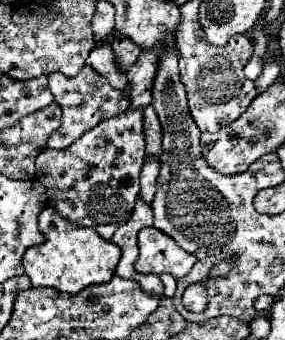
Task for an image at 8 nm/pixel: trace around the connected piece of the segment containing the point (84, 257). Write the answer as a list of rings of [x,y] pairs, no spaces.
[[[46,206],[40,214],[40,232],[44,236],[44,242],[26,250],[24,254],[24,270],[34,288],[50,286],[66,294],[78,294],[88,286],[106,284],[112,280],[116,264],[120,260],[120,248],[116,244],[102,240],[92,228],[70,224],[68,220],[58,216],[52,206]]]

